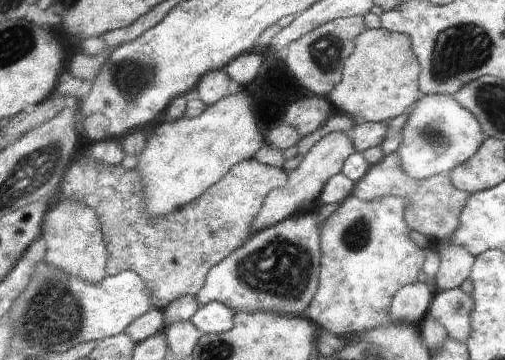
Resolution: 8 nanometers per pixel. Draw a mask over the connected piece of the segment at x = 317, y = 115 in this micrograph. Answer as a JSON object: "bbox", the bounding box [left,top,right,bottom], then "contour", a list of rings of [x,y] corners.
{"bbox":[285,94,331,136],"contour":[[[309,94],[289,106],[285,113],[285,124],[297,129],[301,136],[305,136],[319,129],[329,119],[329,115],[331,115],[331,105],[325,99]]]}

